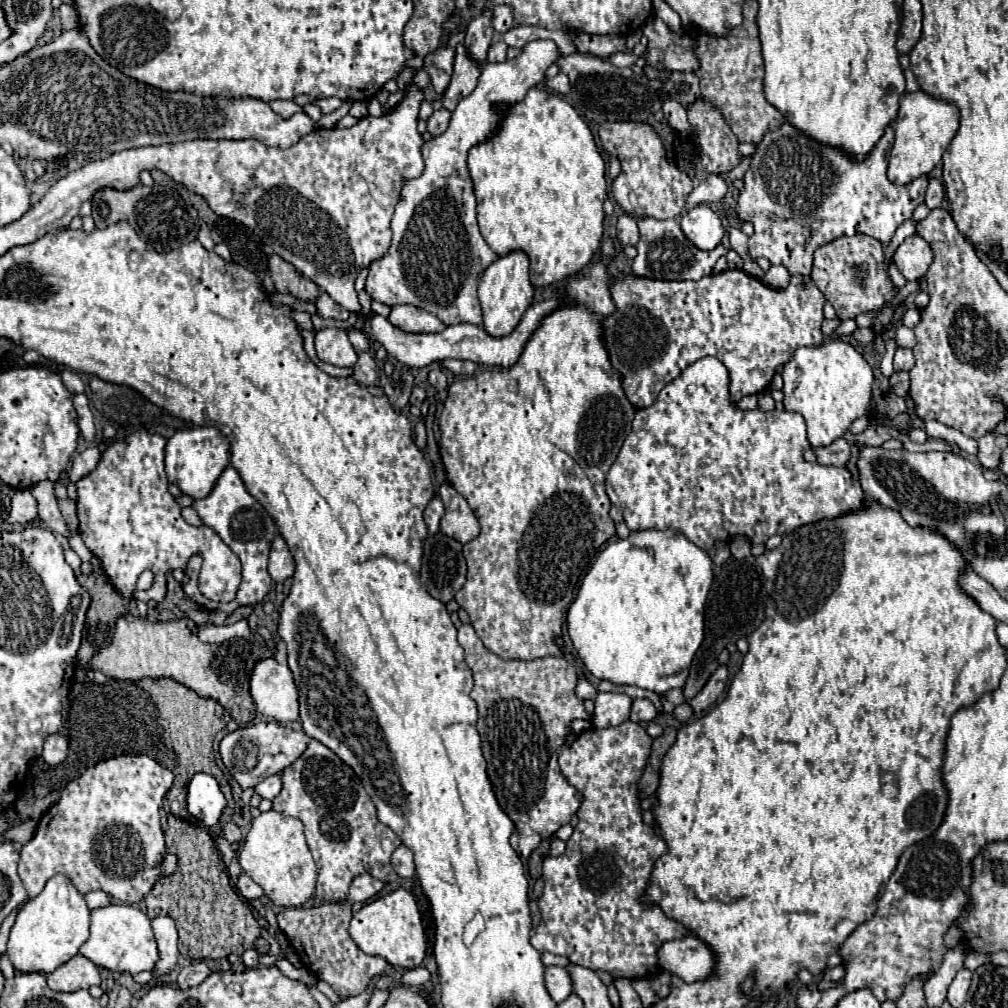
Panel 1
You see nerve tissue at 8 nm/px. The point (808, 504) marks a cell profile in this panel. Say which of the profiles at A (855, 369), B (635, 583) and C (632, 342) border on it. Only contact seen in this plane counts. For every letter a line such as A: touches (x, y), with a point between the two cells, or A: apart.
A: touches (804, 422)
B: touches (676, 532)
C: touches (685, 368)

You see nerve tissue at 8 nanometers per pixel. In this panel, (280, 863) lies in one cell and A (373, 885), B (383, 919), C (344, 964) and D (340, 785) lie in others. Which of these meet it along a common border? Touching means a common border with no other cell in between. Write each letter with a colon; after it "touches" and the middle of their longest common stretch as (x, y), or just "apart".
A: apart
B: apart
C: touches (294, 906)
D: touches (305, 841)

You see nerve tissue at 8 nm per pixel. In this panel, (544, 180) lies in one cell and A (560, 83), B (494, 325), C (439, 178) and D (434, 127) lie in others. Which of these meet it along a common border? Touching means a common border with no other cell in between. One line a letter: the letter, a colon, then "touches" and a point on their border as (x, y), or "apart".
A: touches (555, 92)
B: touches (529, 264)
C: touches (472, 179)
D: apart

